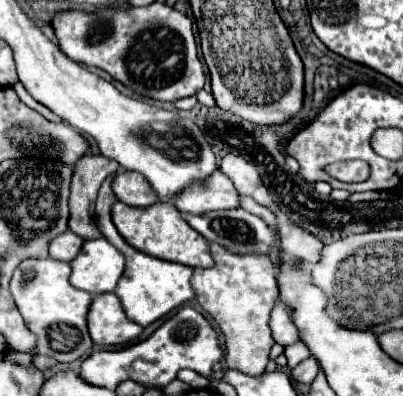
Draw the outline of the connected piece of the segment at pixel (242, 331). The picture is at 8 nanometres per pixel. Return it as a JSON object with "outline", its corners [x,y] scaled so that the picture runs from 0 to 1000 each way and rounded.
{"outline":[[[521,616],[531,652],[526,677],[481,677],[476,727],[491,768],[526,793],[561,854],[561,924],[620,949],[640,949],[660,934],[670,879],[680,874],[670,843],[670,793],[690,758],[690,717],[680,702],[675,662],[660,646],[591,646],[571,641],[541,616]]]}

